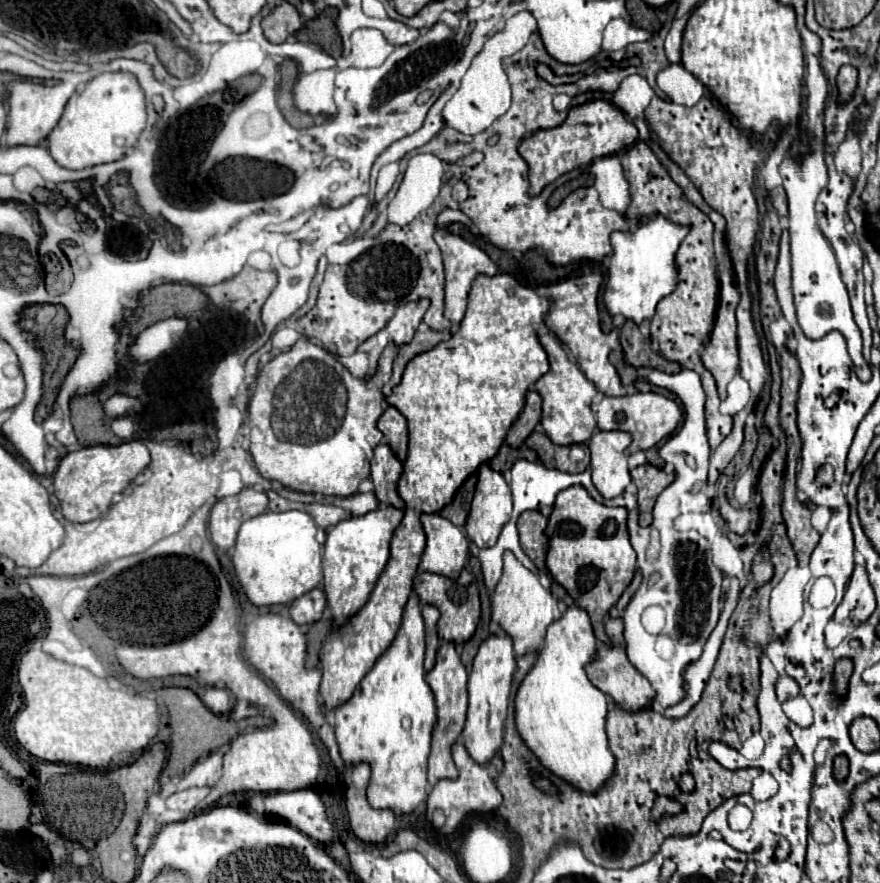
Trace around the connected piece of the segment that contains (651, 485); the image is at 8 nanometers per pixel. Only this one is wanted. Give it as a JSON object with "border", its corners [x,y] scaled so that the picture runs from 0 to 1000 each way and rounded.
{"border":[[[739,524],[716,533],[718,545],[725,552],[725,574],[727,574],[727,595],[736,597],[741,592],[741,574],[745,563],[766,545],[766,538],[755,536],[752,531],[741,529]]]}

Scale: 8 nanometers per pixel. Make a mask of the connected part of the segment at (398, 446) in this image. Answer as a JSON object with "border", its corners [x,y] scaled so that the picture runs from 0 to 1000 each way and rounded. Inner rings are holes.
{"border":[[[441,461],[430,475],[430,486],[436,490],[436,499],[445,506],[455,522],[464,515],[464,481],[459,470],[450,461]]]}

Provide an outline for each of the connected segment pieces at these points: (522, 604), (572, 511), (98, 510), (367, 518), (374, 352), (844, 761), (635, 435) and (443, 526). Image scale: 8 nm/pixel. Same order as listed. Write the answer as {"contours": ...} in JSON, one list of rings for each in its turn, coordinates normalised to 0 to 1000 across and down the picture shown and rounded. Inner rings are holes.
{"contours":[[[[575,624],[573,626],[573,649],[559,676],[559,701],[568,706],[568,710],[582,721],[586,742],[611,737],[618,728],[620,710],[634,699],[636,699],[634,681],[627,676],[627,672],[616,665],[614,656],[605,647],[600,647],[580,624]]],[[[652,549],[634,558],[620,597],[625,610],[620,642],[650,674],[655,685],[670,696],[675,717],[682,726],[689,724],[686,699],[705,678],[723,644],[723,624],[716,617],[711,583],[709,574],[686,574],[677,570],[664,552]]],[[[161,499],[141,502],[134,506],[95,506],[75,513],[61,536],[61,561],[68,567],[70,583],[82,592],[100,592],[123,579],[127,563],[141,556],[150,542],[170,524],[170,513]]],[[[432,574],[411,586],[400,586],[380,595],[368,615],[366,644],[370,690],[377,694],[377,715],[384,715],[398,699],[402,699],[418,681],[432,649],[443,631],[443,610],[455,595],[459,581],[450,574]]],[[[486,339],[452,345],[448,352],[448,359],[441,364],[441,368],[432,377],[420,382],[416,388],[411,388],[409,398],[416,398],[423,407],[427,407],[441,388],[448,388],[448,391],[466,388],[486,348],[489,348]]],[[[950,855],[948,857],[948,880],[950,882],[961,882],[964,878],[964,857],[961,855]]],[[[720,445],[709,450],[684,450],[680,456],[673,459],[673,465],[677,468],[680,486],[684,488],[711,488],[718,493],[718,504],[711,508],[711,515],[718,515],[723,511],[734,511],[743,504],[748,504],[752,497],[761,495],[773,475],[775,465],[768,459],[768,454],[750,447],[750,445]]],[[[498,581],[480,583],[480,595],[484,601],[484,622],[475,647],[491,647],[495,651],[509,651],[509,656],[520,656],[534,633],[527,601]]]]}

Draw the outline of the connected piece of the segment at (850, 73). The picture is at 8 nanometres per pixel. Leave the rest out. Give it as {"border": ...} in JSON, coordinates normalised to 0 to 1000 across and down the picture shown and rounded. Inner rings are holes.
{"border":[[[963,72],[952,82],[952,101],[955,101],[955,114],[964,114],[973,101],[973,89],[975,89],[975,80],[973,76]]]}

